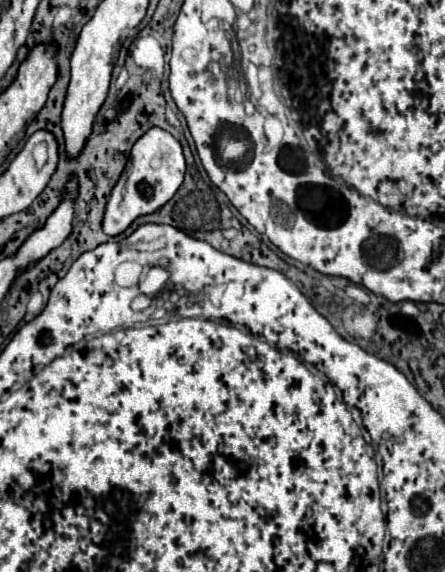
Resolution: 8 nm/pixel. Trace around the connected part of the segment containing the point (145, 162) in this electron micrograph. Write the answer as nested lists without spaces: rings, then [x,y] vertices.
[[[151,128],[147,134],[143,134],[135,142],[125,172],[127,172],[127,182],[121,182],[121,180],[117,182],[105,208],[103,232],[109,236],[123,234],[139,216],[157,212],[175,196],[185,176],[183,148],[179,140],[175,140],[167,130]]]

